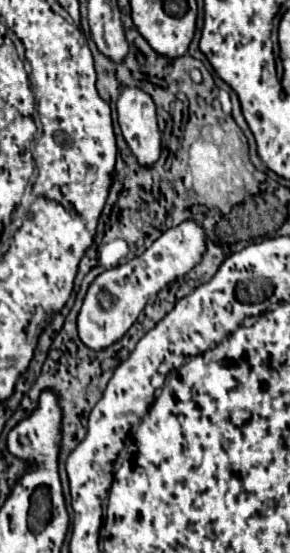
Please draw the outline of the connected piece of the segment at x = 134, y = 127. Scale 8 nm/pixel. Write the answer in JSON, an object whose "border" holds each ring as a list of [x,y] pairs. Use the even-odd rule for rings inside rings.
{"border":[[[124,88],[116,102],[122,136],[140,166],[152,166],[160,158],[162,138],[156,124],[156,106],[140,88]]]}

